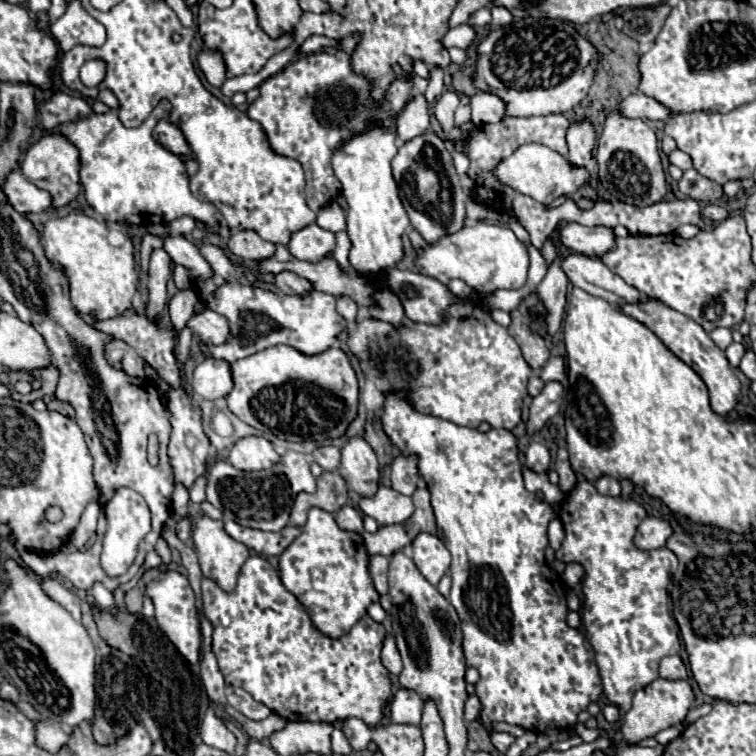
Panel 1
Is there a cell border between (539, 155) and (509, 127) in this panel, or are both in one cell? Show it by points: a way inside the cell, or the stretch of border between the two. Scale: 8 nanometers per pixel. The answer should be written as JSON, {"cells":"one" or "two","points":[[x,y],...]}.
{"cells":"two","points":[[494,176],[494,168],[504,158],[511,156],[524,144],[543,144],[559,152],[562,156],[567,157]]}

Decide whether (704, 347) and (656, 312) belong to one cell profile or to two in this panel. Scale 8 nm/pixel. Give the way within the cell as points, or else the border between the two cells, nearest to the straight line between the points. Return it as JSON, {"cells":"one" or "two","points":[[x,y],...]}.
{"cells":"one","points":[[702,338],[690,328],[666,313]]}

